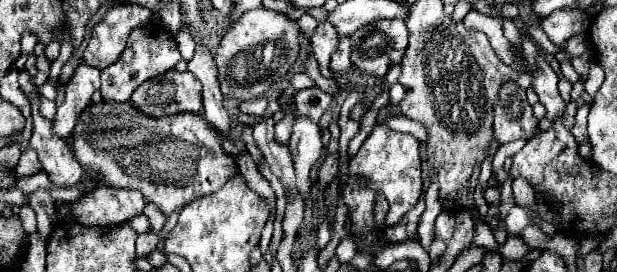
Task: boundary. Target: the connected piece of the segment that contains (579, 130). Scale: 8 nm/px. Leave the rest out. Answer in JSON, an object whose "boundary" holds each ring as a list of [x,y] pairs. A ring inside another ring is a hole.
{"boundary":[[[585,104],[585,106],[579,108],[581,108],[581,116],[575,116],[575,124],[573,124],[571,132],[573,132],[573,138],[577,140],[577,144],[585,144],[585,142],[589,142],[589,134],[587,134],[587,128],[585,128],[589,106]]]}

